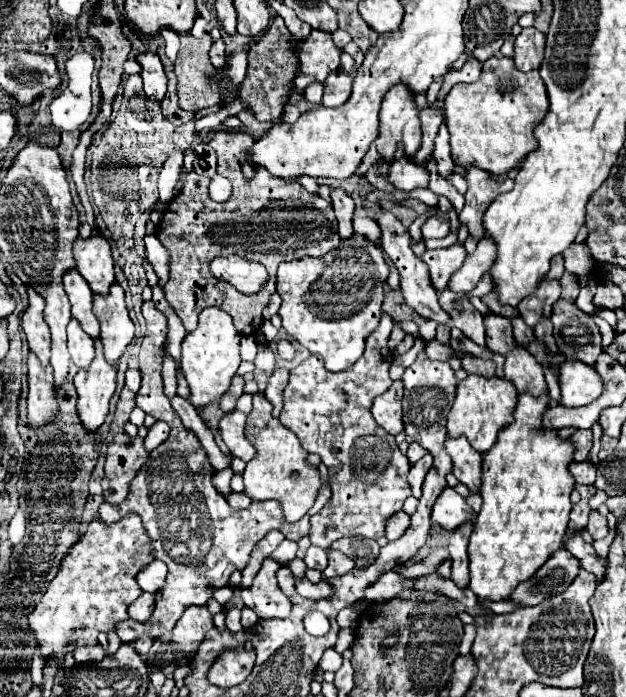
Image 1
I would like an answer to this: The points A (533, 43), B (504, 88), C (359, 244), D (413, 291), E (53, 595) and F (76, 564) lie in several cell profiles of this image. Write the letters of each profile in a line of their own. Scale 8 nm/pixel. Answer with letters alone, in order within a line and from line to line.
A
B
C
D
E F

